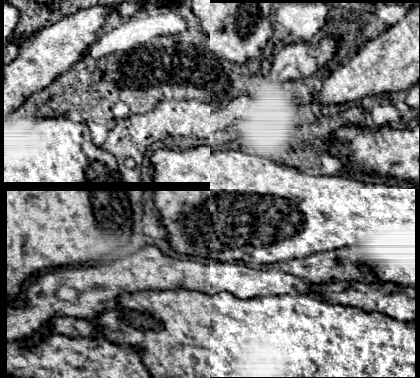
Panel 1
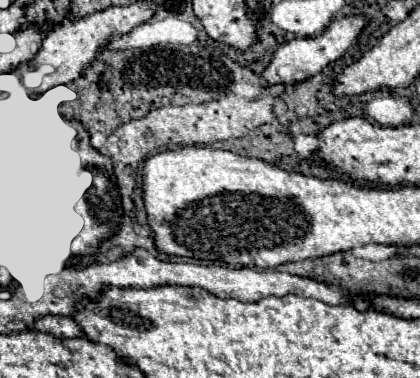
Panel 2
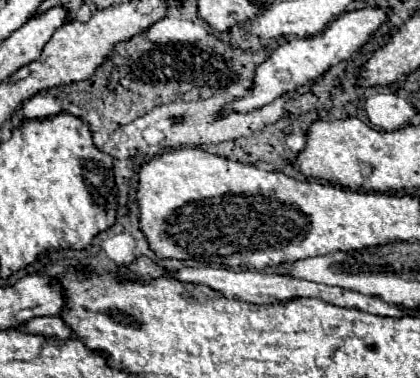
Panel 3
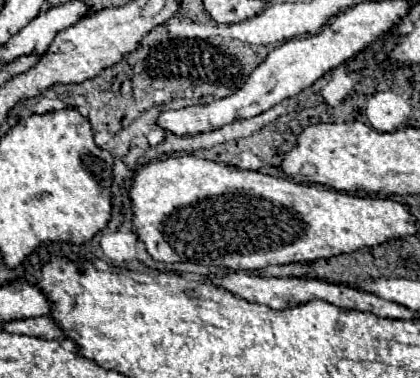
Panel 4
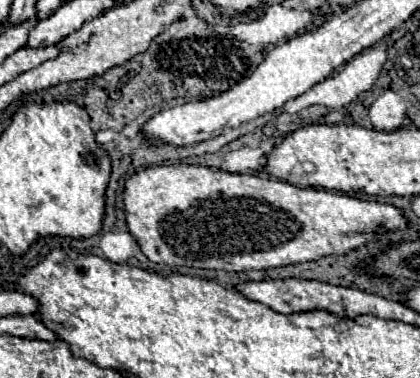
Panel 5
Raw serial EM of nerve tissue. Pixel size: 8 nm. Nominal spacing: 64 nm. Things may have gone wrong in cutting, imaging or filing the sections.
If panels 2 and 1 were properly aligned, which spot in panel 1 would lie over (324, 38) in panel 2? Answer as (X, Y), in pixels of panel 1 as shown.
(322, 40)

